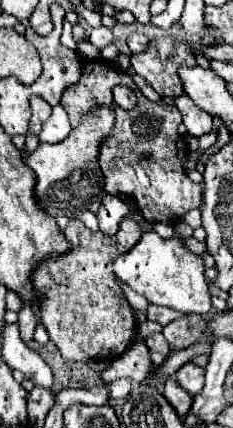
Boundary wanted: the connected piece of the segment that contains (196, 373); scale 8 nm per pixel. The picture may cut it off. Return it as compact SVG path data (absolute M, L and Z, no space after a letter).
M186 363L184 367L180 367L180 371L176 371L176 381L182 389L196 395L204 387L204 369L194 363Z

